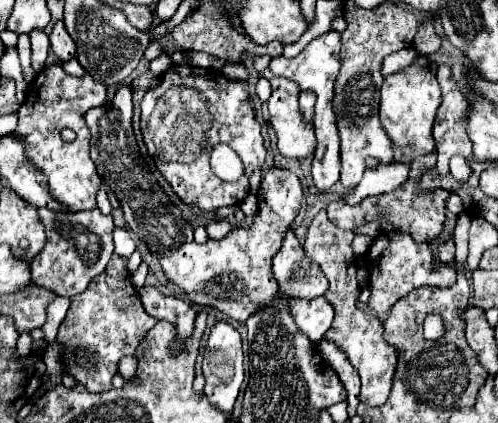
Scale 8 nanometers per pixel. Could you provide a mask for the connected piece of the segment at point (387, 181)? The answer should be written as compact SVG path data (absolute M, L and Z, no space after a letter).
M390 162L390 164L380 164L378 168L368 168L364 172L364 178L362 182L344 196L344 202L346 204L358 204L364 196L370 196L370 194L386 194L386 192L392 192L396 190L398 186L404 184L404 180L408 178L408 166L404 164L396 164L396 162Z

